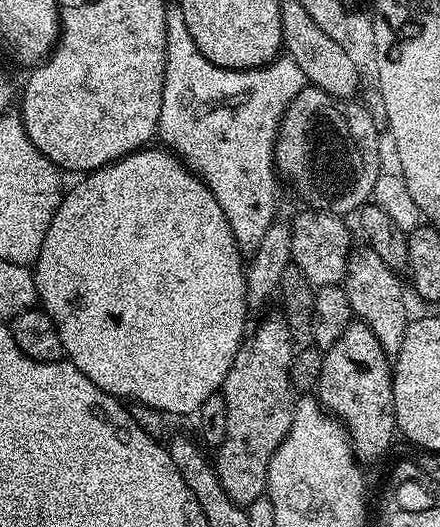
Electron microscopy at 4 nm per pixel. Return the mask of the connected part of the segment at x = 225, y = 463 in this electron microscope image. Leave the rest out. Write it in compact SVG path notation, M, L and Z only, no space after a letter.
M280 314L269 315L257 328L250 330L241 340L241 347L235 353L235 361L227 373L220 394L227 405L227 437L223 437L221 446L215 451L215 466L223 493L232 503L246 509L266 494L267 469L275 449L285 440L287 429L291 429L293 408L295 406L295 388L291 381L291 361L295 354L292 334Z

